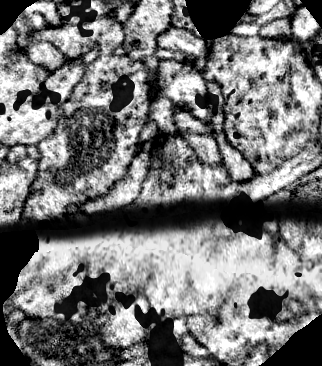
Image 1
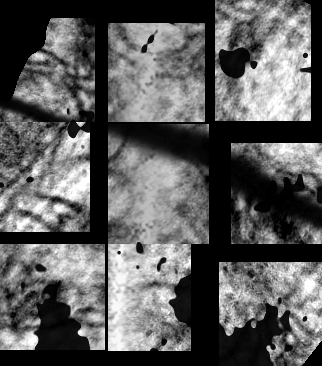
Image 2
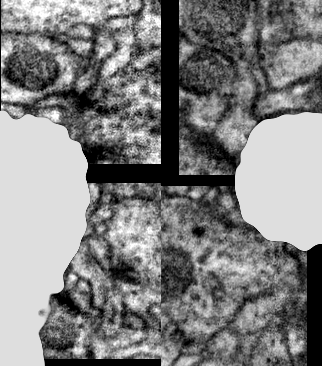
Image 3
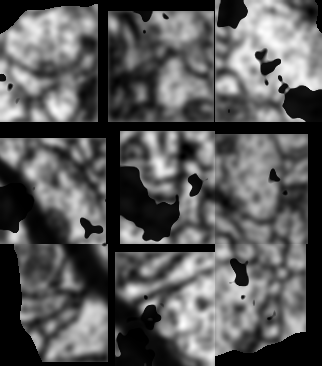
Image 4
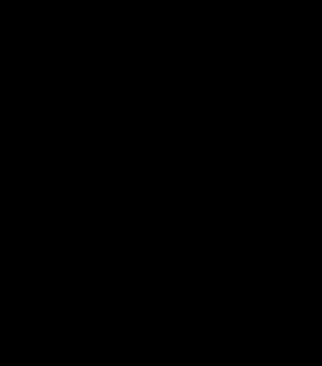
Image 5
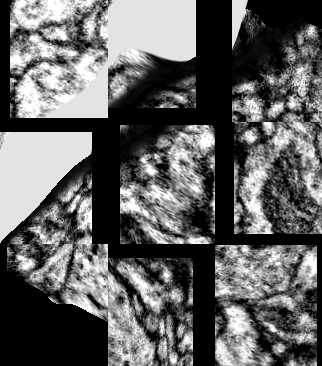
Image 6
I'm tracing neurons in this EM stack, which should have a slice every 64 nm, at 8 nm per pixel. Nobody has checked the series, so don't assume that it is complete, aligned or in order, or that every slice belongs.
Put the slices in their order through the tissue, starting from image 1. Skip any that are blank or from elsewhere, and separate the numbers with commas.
1, 6, 4, 2, 3

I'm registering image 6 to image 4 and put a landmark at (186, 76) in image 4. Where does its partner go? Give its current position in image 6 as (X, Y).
(309, 138)

